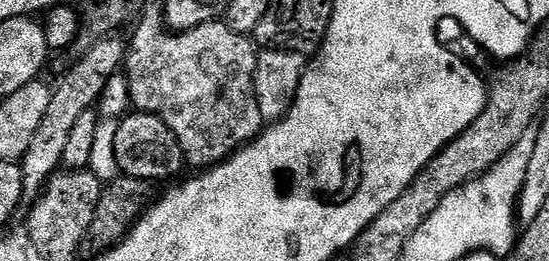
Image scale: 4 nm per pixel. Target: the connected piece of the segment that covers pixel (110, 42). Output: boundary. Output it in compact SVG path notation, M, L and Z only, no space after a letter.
M109 36L85 51L80 60L67 72L60 84L53 89L50 105L34 139L20 161L23 172L23 200L22 204L31 206L47 187L49 179L61 167L64 149L68 137L80 118L80 114L93 109L99 101L101 92L106 90L109 80L117 77L118 68L123 67L127 57L127 43L118 36Z

